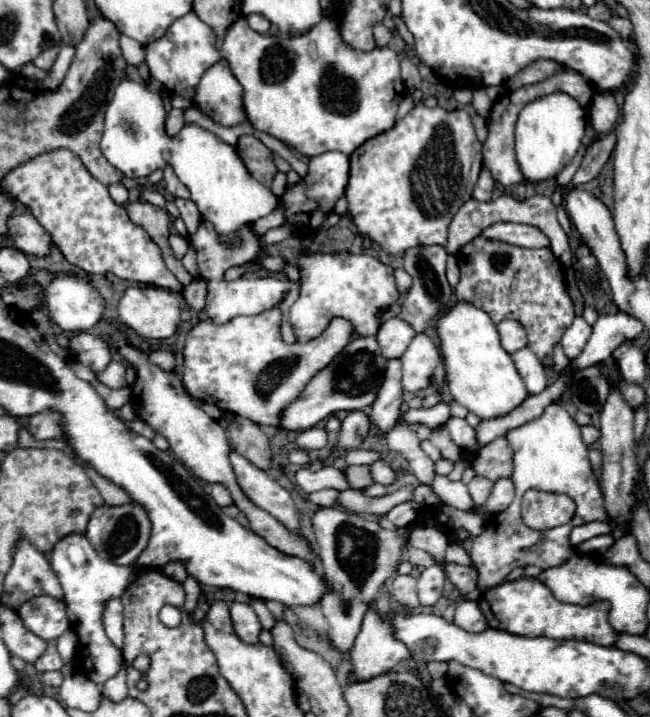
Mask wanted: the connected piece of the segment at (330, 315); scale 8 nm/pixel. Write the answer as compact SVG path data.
M316 253L300 259L300 297L290 309L290 325L294 329L296 341L306 343L318 337L332 319L344 317L352 323L356 335L368 337L376 335L380 327L378 311L384 305L392 305L398 299L398 289L394 283L394 269L380 263L370 255L350 255L350 253Z

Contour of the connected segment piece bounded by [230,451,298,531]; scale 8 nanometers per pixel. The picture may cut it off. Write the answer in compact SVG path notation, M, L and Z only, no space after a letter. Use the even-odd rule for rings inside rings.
M236 451L230 453L230 463L238 477L238 485L242 487L246 497L254 501L260 509L274 515L290 531L298 531L298 511L296 505L292 507L290 493Z

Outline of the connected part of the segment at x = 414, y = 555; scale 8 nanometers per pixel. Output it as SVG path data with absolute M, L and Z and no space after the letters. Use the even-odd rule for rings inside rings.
M406 541L406 549L408 549L408 561L410 561L412 565L416 565L416 567L426 567L426 565L432 565L432 563L434 563L434 559L432 559L428 553L412 547L408 541Z

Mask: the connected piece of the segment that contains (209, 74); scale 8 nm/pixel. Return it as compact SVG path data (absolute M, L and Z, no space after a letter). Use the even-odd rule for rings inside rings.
M218 61L202 75L192 103L212 121L224 127L234 127L246 121L242 93L242 85L232 75L230 65Z

